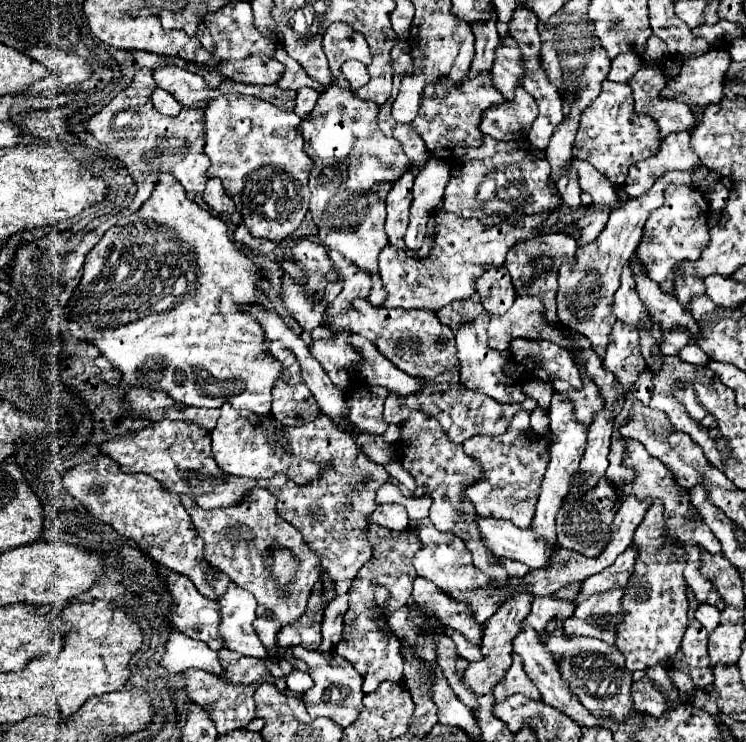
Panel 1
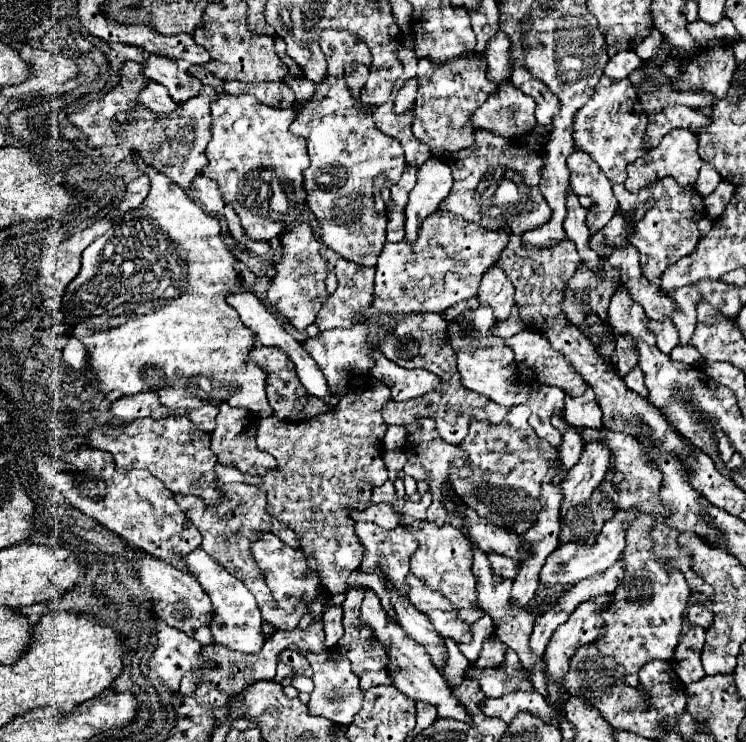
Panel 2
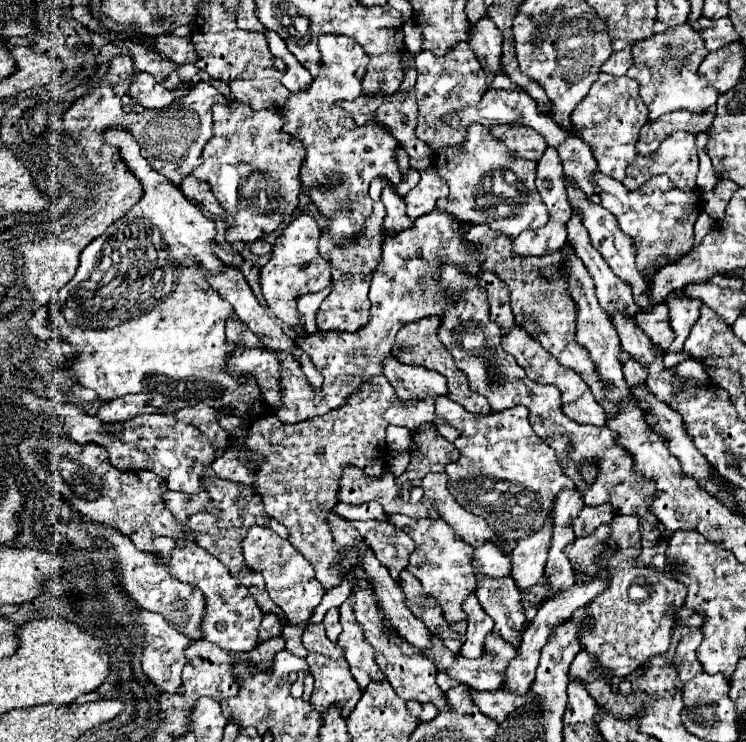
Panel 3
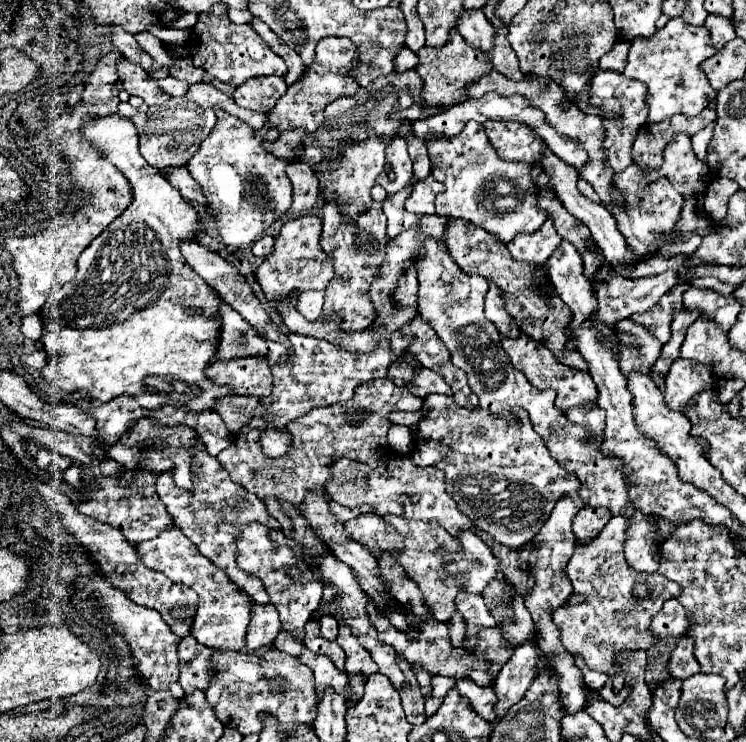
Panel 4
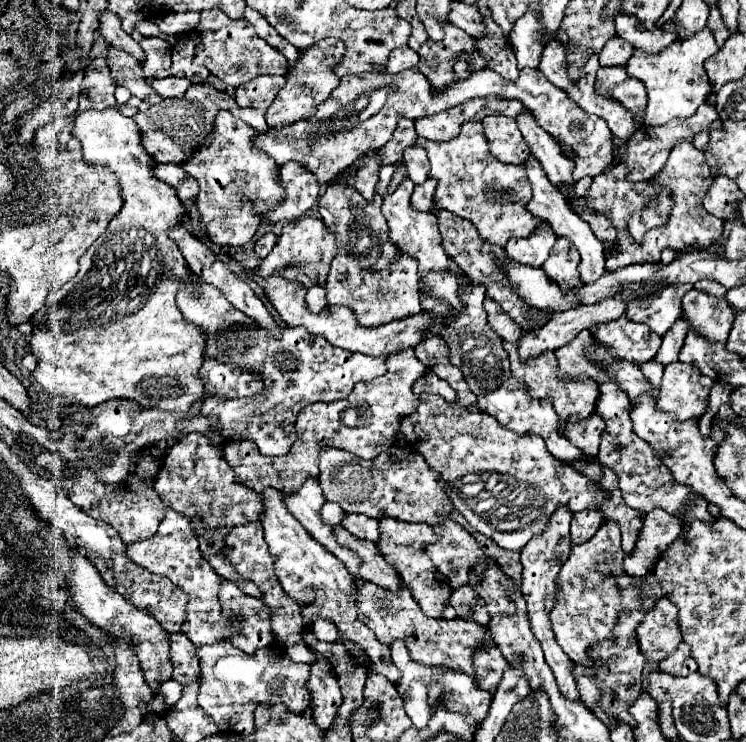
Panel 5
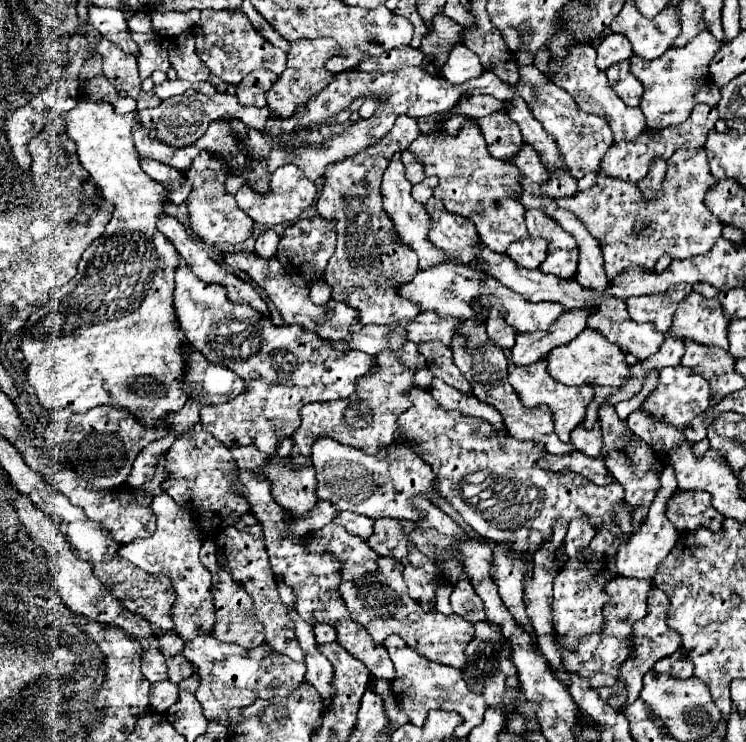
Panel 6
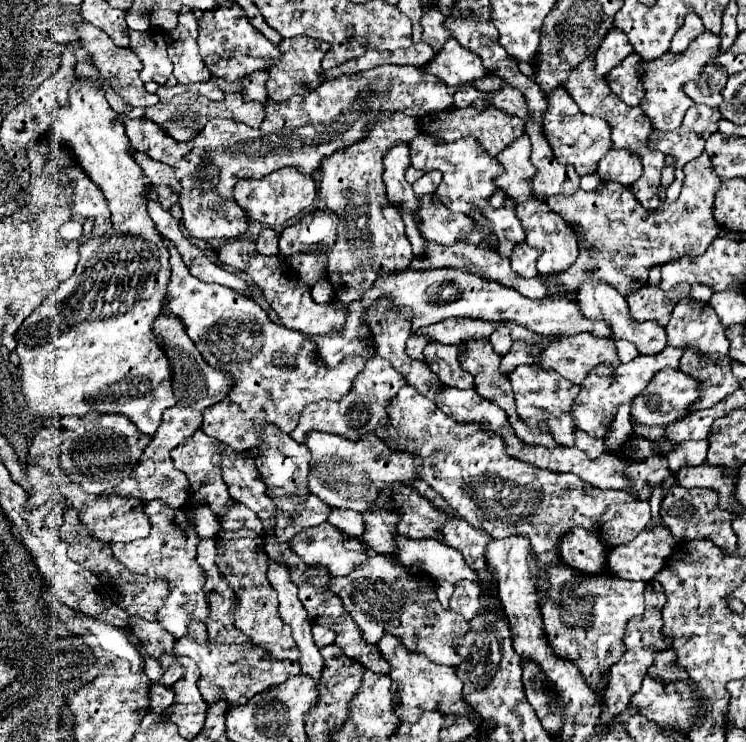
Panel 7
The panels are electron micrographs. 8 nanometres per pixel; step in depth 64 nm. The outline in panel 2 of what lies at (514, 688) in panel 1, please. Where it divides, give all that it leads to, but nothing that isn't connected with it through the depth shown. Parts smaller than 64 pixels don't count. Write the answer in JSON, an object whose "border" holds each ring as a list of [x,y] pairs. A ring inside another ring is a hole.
{"border":[[[508,648],[508,656],[500,668],[472,668],[472,664],[466,668],[464,676],[476,676],[476,682],[480,684],[480,690],[488,698],[498,698],[508,692],[516,690],[532,690],[532,684],[528,680],[522,680],[520,660],[516,652]]]}

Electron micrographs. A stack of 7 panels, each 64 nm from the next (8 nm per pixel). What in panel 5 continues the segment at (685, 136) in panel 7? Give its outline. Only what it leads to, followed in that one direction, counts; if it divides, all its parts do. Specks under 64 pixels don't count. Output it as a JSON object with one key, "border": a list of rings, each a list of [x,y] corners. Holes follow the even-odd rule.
{"border":[[[702,104],[698,108],[698,112],[692,118],[686,120],[676,120],[676,122],[668,122],[664,126],[640,126],[640,130],[636,132],[636,136],[632,136],[626,144],[622,144],[618,148],[618,156],[614,156],[614,164],[624,164],[628,168],[628,178],[630,180],[650,180],[656,172],[660,172],[672,152],[672,146],[676,146],[680,140],[688,140],[692,142],[696,134],[700,134],[702,130],[710,128],[712,122],[718,118],[718,112],[712,104]]]}

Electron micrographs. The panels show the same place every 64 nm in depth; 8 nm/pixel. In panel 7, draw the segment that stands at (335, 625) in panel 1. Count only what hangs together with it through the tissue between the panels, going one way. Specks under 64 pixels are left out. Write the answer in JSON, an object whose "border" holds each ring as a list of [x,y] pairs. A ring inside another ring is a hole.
{"border":[[[314,624],[312,626],[312,636],[316,640],[316,648],[324,648],[324,646],[328,646],[328,644],[334,642],[336,632],[332,632],[332,630],[328,630],[328,628],[320,626],[320,624]]]}

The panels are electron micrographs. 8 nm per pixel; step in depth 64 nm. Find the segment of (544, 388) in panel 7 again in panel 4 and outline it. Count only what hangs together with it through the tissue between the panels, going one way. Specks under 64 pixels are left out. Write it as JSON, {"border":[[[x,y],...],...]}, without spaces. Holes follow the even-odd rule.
{"border":[[[522,334],[520,338],[504,338],[502,348],[504,348],[504,352],[508,352],[512,366],[518,372],[524,372],[524,376],[528,378],[528,382],[534,388],[538,388],[538,390],[552,388],[556,392],[556,408],[560,408],[560,412],[566,412],[568,408],[574,408],[580,404],[588,404],[588,408],[592,408],[592,404],[596,404],[596,384],[592,384],[592,376],[588,372],[580,372],[580,370],[560,364],[556,360],[556,356],[552,356],[552,352],[548,352],[546,346],[536,344],[530,336]]]}

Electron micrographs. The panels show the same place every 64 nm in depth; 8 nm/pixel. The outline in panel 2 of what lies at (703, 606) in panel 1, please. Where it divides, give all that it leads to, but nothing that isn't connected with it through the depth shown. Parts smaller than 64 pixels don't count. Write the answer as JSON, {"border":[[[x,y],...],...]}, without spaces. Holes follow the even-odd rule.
{"border":[[[693,605],[689,609],[687,619],[693,626],[709,628],[714,618],[714,613],[703,606]]]}

